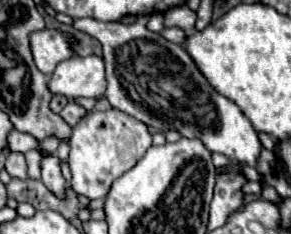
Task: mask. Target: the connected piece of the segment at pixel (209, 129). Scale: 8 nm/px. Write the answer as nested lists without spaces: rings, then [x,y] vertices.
[[[141,16],[135,24],[121,24],[121,22],[99,22],[93,18],[75,18],[73,26],[95,36],[103,46],[103,62],[105,62],[105,76],[107,76],[107,90],[105,98],[111,102],[113,108],[133,116],[135,120],[155,128],[157,132],[177,130],[185,138],[197,138],[205,144],[209,152],[219,152],[227,156],[231,162],[255,166],[257,158],[263,150],[257,132],[253,130],[251,122],[245,114],[235,106],[229,98],[217,94],[209,82],[205,82],[203,74],[197,70],[195,62],[189,58],[181,44],[173,44],[165,40],[161,34],[151,32],[145,28],[147,18]]]

